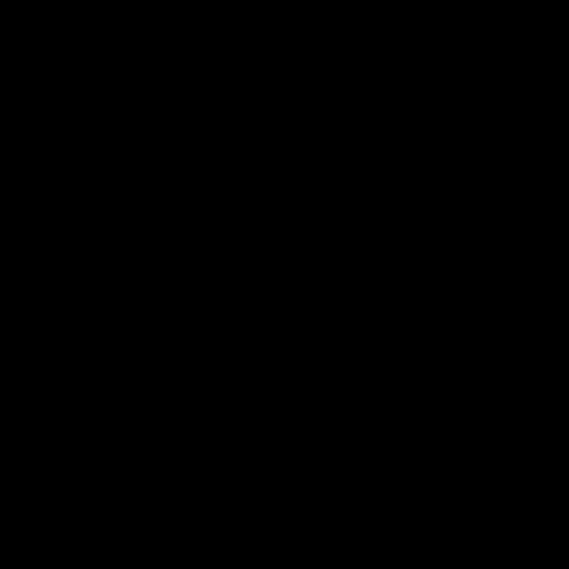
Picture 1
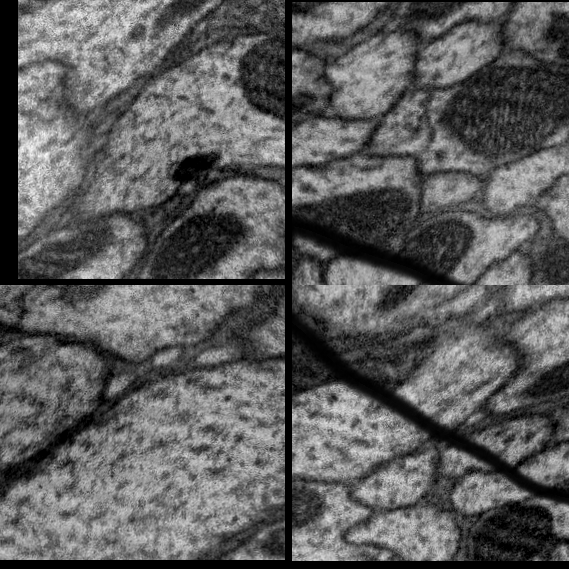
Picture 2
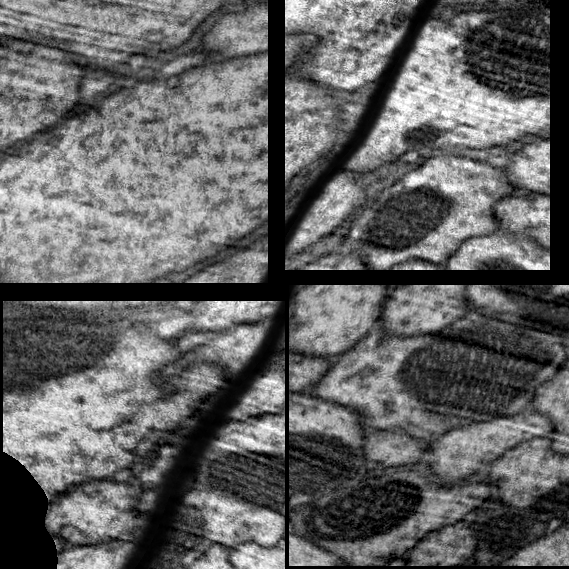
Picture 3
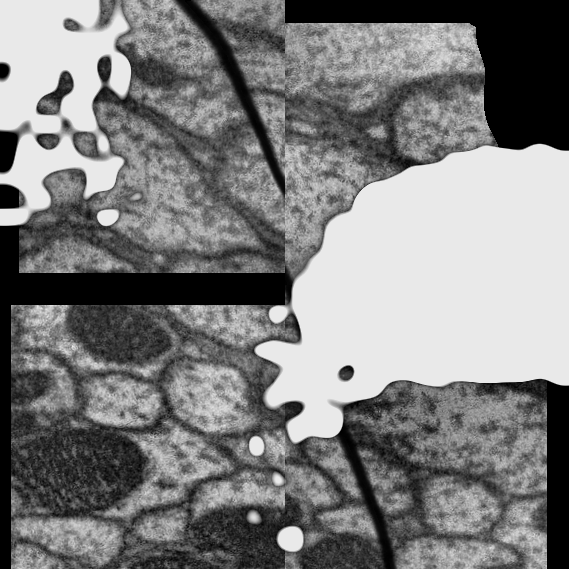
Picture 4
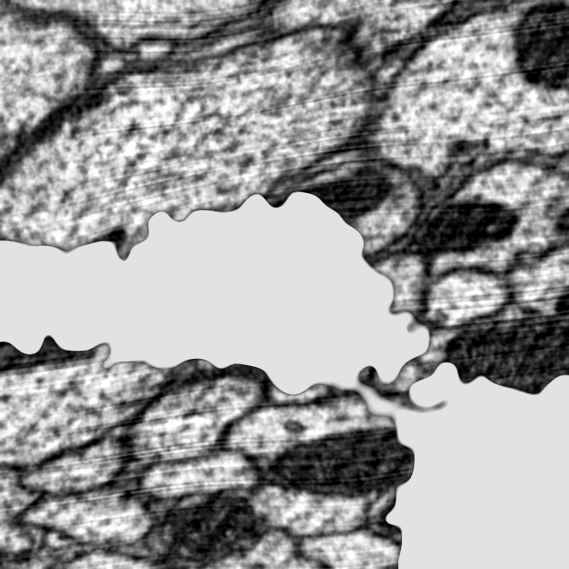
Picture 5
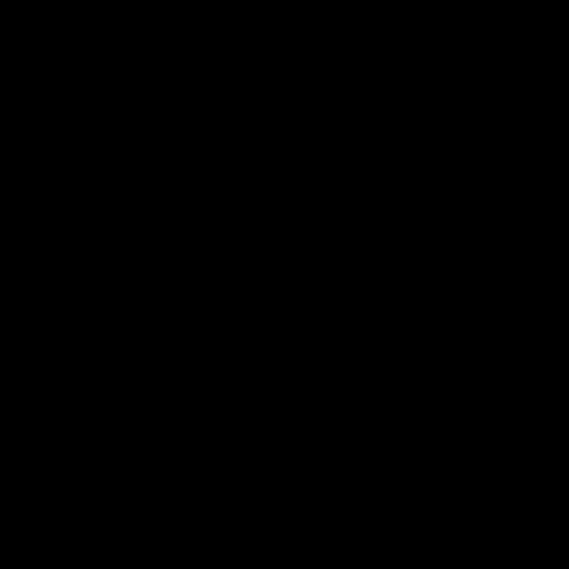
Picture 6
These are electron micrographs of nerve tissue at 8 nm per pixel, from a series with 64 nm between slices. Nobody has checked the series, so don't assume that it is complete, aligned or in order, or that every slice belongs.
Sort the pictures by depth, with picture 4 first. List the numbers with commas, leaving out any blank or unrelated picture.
4, 3, 2, 5

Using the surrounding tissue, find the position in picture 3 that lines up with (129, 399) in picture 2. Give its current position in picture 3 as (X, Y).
(118, 98)

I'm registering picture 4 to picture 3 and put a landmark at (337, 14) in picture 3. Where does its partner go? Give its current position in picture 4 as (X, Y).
(198, 49)

